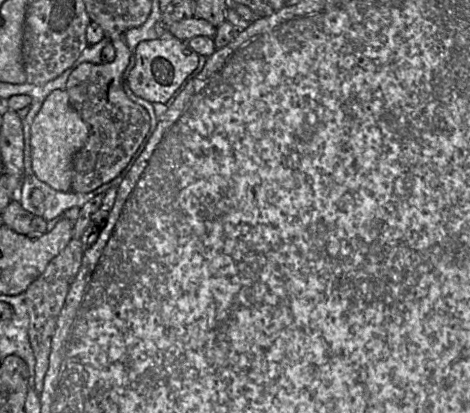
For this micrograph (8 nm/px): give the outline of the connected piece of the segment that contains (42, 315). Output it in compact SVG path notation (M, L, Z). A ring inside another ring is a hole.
M72 238L67 246L49 262L44 272L24 292L29 315L29 342L36 359L34 375L31 375L30 378L30 389L35 390L38 394L43 387L49 367L52 338L57 320L65 304L70 285L80 270L85 250L86 248L80 239Z

